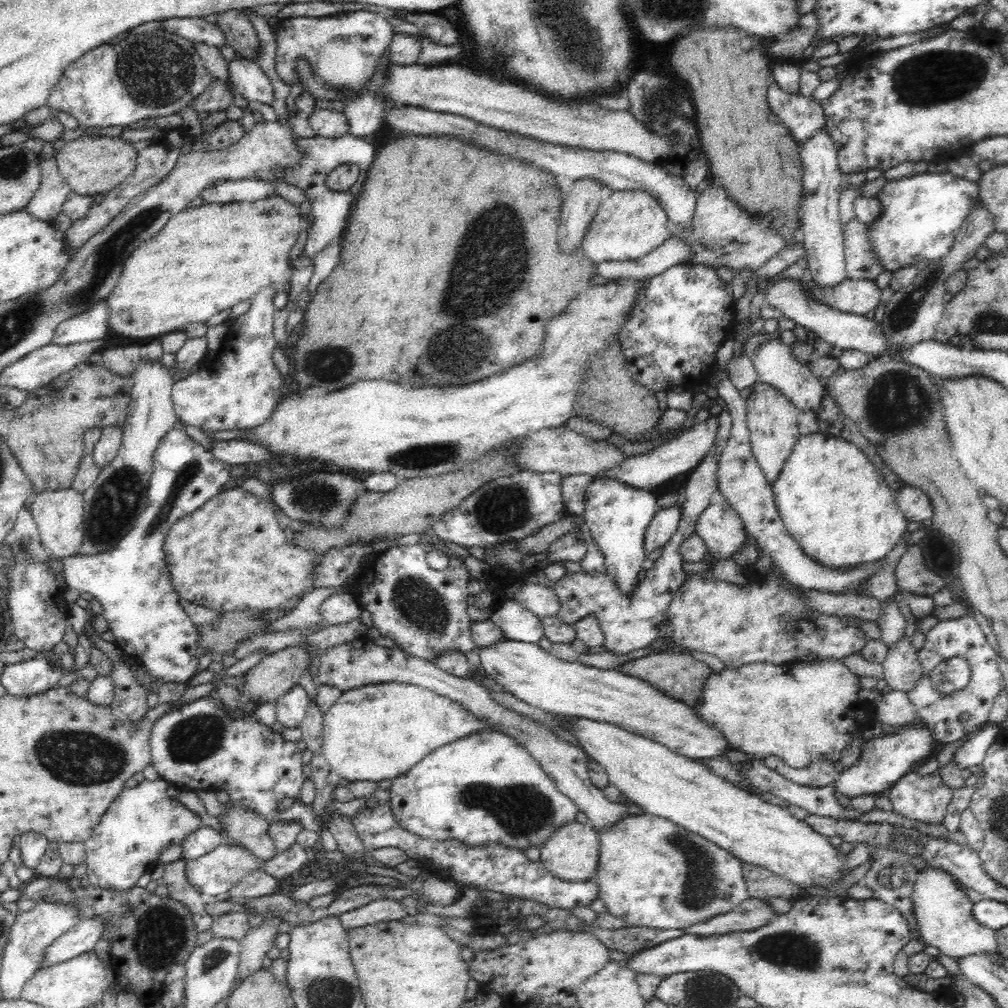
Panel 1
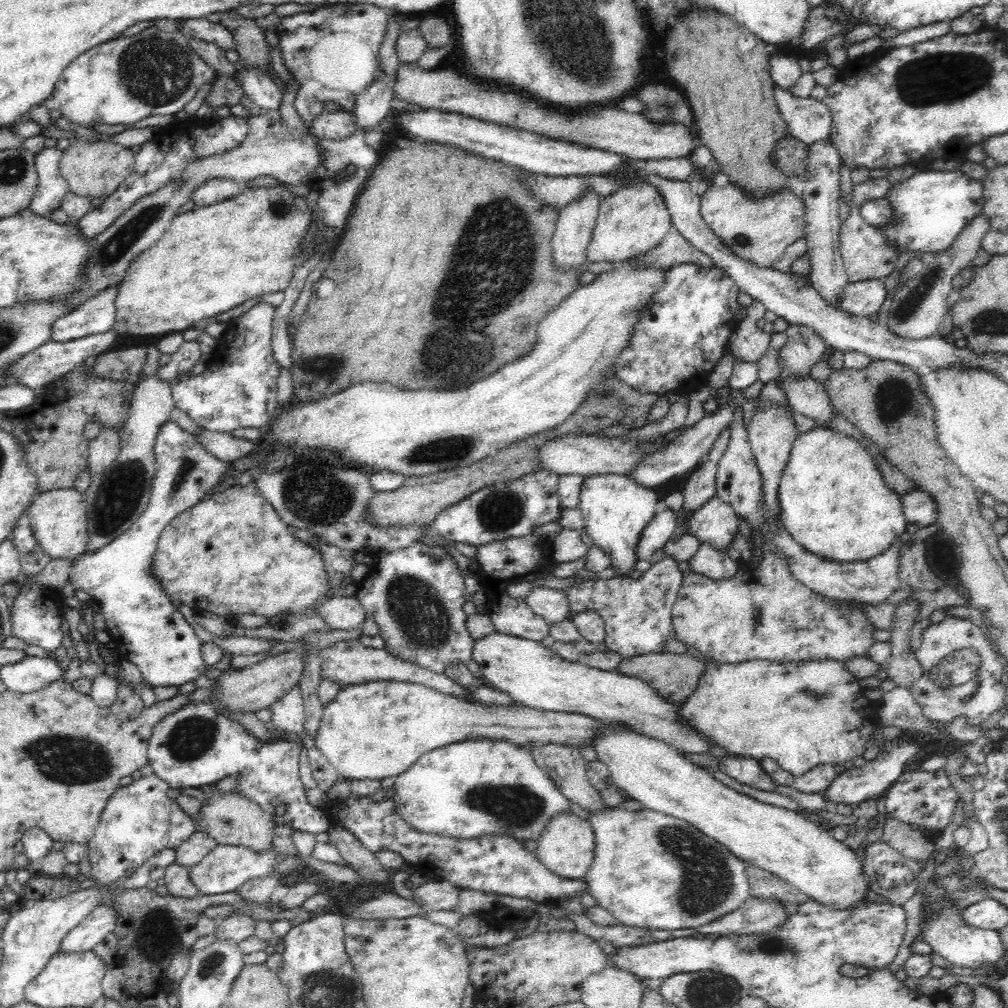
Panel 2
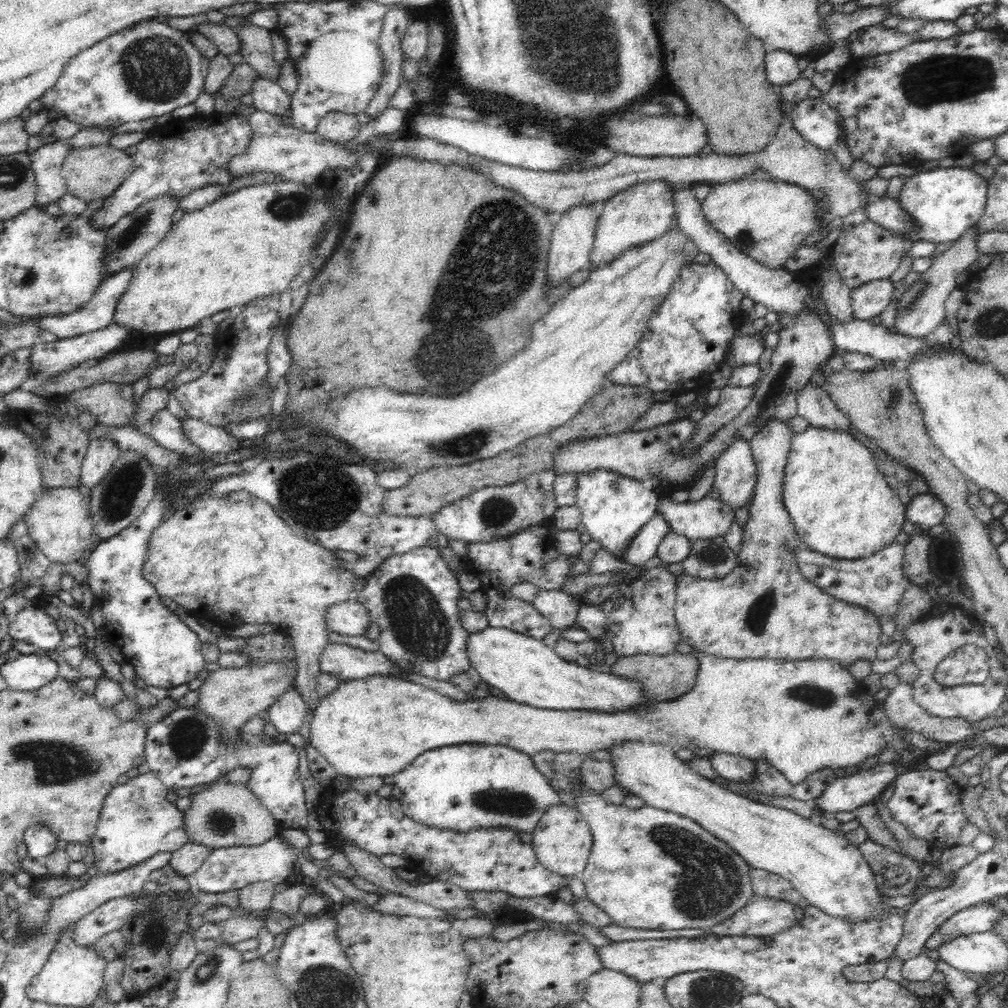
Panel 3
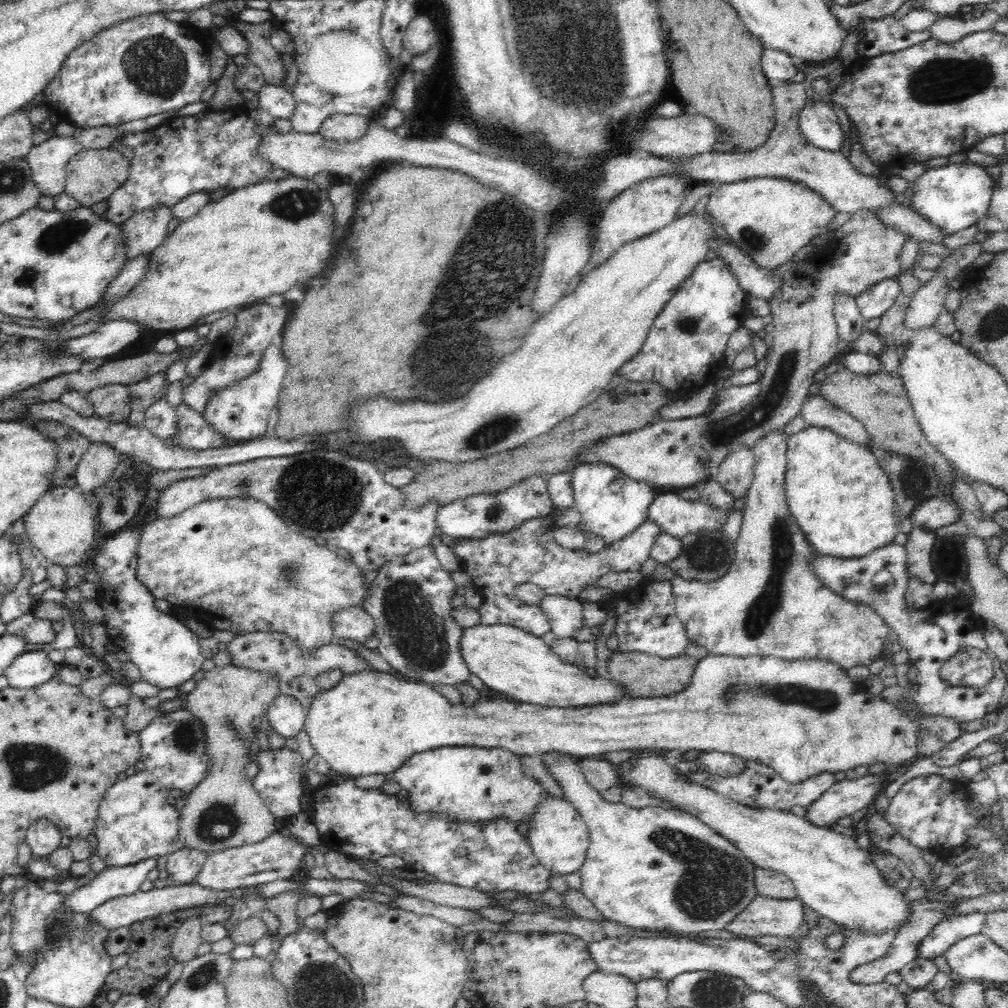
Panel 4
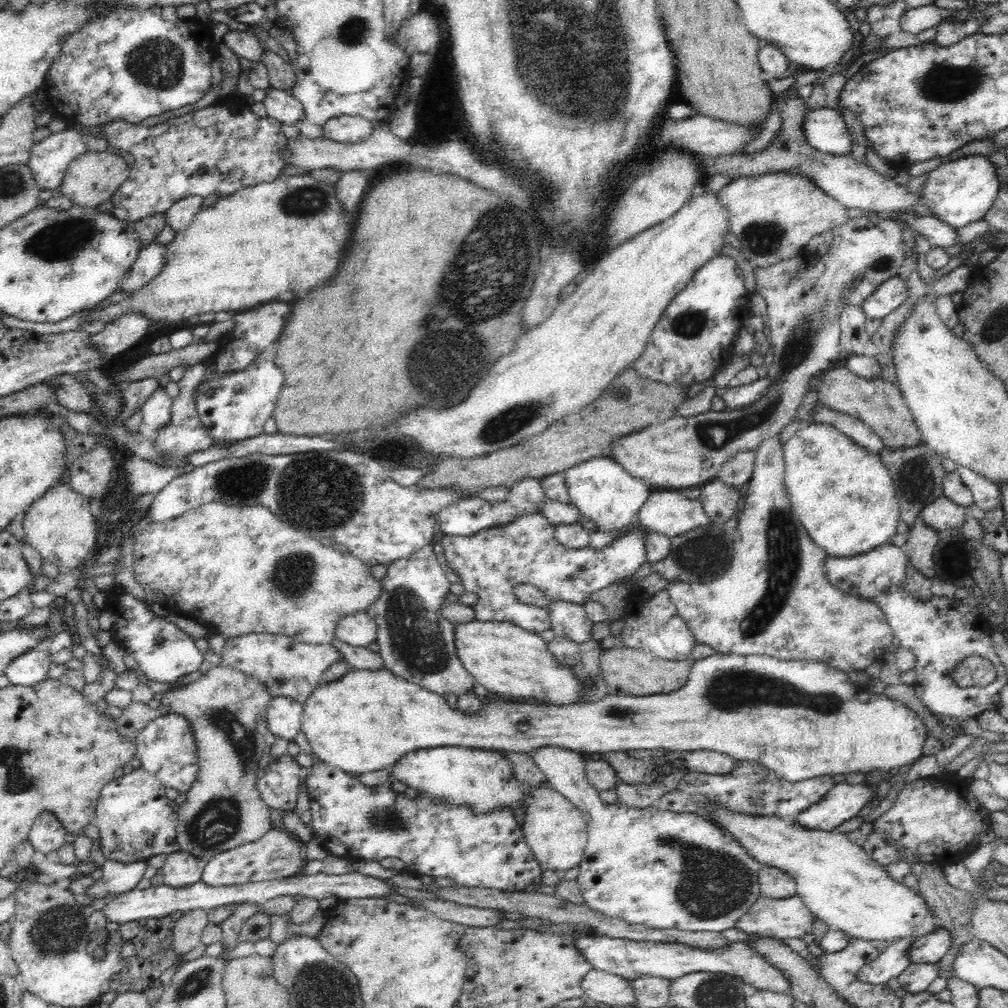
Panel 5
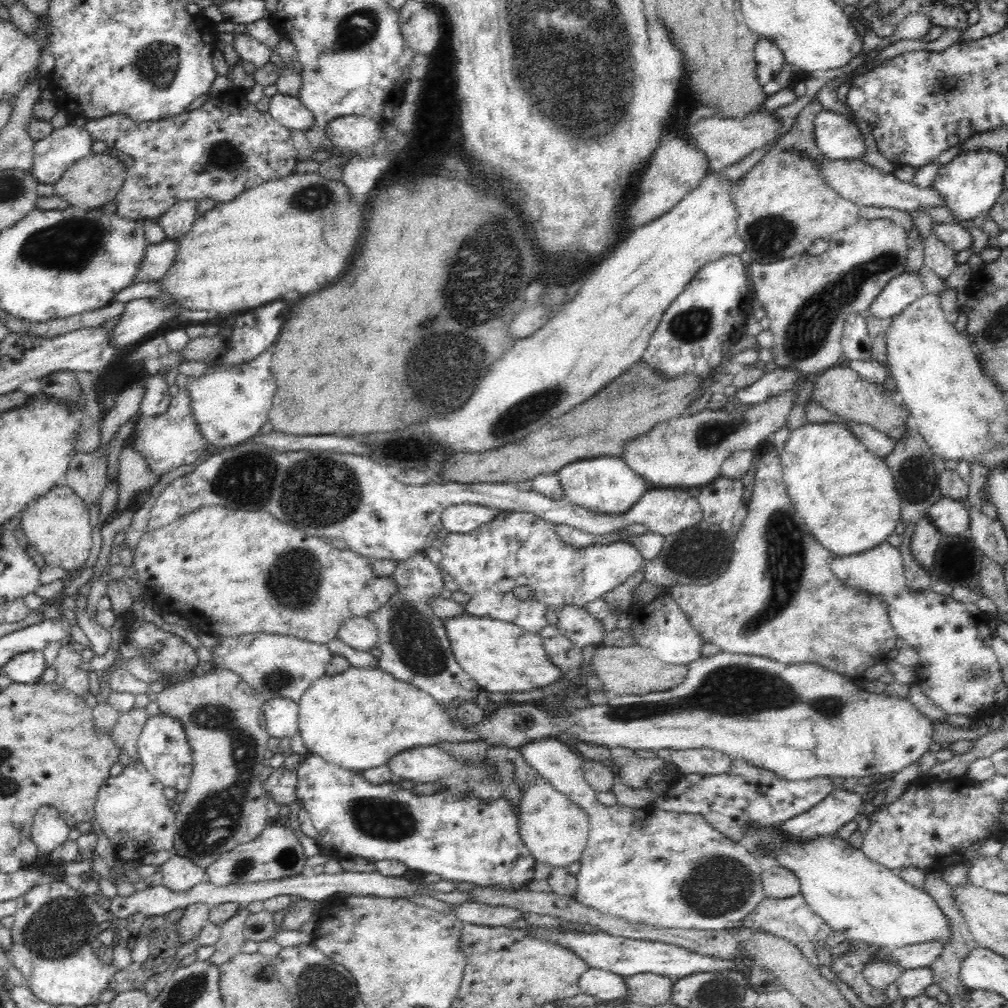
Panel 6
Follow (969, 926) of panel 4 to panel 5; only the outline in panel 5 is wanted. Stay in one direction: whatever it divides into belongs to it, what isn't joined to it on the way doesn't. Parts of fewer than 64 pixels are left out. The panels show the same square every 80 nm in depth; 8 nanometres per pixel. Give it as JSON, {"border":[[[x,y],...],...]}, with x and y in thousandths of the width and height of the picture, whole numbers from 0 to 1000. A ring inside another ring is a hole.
{"border":[[[932,919],[923,927],[904,935],[901,941],[901,951],[903,951],[903,955],[907,956],[931,955],[942,939],[942,924]]]}

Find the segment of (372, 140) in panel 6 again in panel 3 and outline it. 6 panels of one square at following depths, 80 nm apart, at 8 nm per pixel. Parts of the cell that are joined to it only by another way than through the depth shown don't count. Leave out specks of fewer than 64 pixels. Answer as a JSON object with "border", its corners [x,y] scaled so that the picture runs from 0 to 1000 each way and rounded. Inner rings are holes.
{"border":[[[327,111],[315,121],[313,131],[323,139],[341,142],[355,135],[359,122],[358,116],[350,113]]]}

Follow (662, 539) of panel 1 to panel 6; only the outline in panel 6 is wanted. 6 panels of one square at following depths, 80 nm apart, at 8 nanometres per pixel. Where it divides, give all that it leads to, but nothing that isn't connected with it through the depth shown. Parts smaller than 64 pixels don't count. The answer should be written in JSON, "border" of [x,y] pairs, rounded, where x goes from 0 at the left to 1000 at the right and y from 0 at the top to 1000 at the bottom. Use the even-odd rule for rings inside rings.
{"border":[[[496,507],[482,520],[475,522],[464,530],[444,529],[438,535],[437,543],[439,553],[438,564],[441,570],[454,579],[454,585],[466,589],[466,595],[459,600],[462,608],[476,613],[489,613],[498,617],[512,619],[528,629],[543,620],[542,605],[558,601],[580,601],[599,589],[619,579],[633,564],[638,563],[639,554],[629,540],[612,537],[597,541],[589,538],[585,542],[569,543],[562,540],[551,527],[551,520],[534,514],[526,508]],[[512,581],[525,581],[529,593],[516,595],[510,591]]]}

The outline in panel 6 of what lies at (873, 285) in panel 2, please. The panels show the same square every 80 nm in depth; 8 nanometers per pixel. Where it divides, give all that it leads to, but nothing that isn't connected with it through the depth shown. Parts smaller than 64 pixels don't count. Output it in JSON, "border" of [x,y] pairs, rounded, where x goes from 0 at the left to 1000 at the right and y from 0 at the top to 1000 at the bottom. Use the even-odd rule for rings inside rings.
{"border":[[[913,268],[905,272],[891,272],[883,278],[883,281],[873,288],[867,300],[863,302],[860,310],[865,311],[869,315],[882,316],[893,312],[909,296],[919,292],[917,278]]]}

